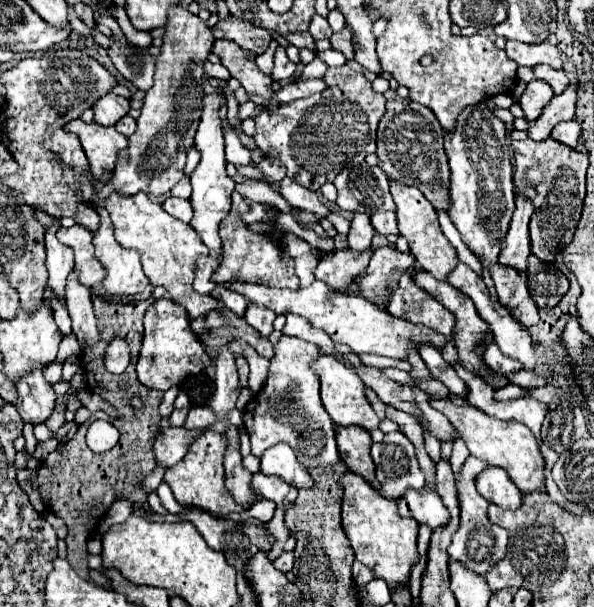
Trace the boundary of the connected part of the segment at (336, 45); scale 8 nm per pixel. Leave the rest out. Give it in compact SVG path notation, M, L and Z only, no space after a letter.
M347 27L339 33L333 33L329 41L331 41L331 47L335 51L341 51L347 59L353 59L353 43L351 43L351 33Z

